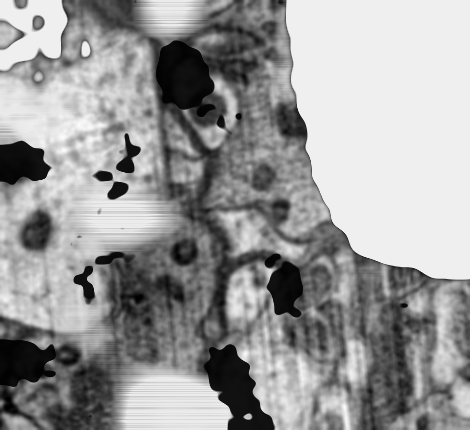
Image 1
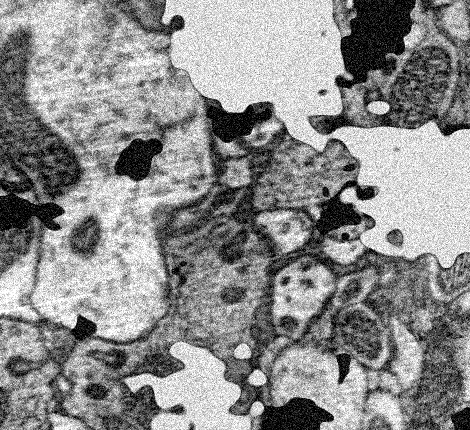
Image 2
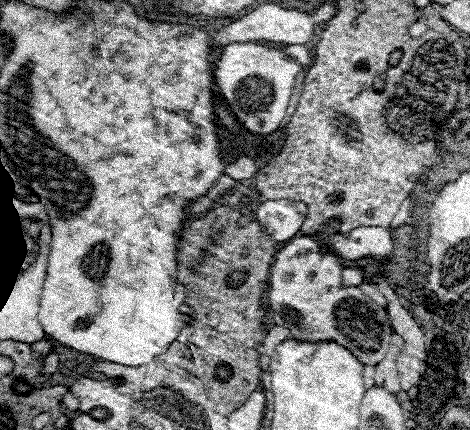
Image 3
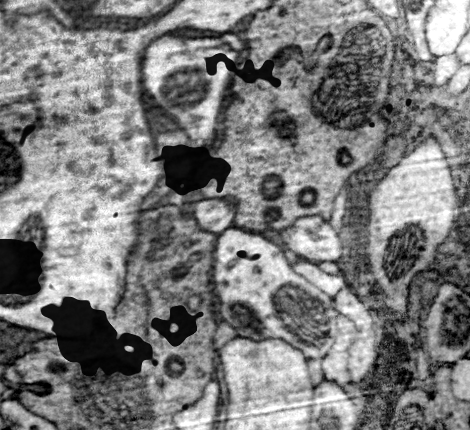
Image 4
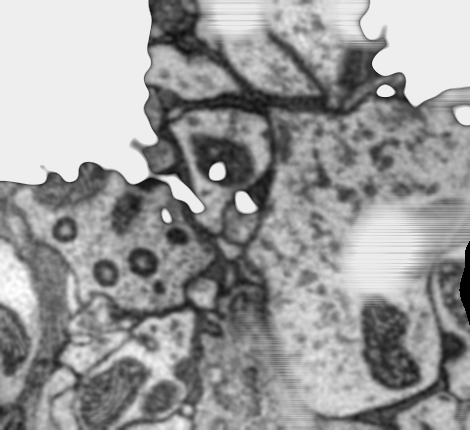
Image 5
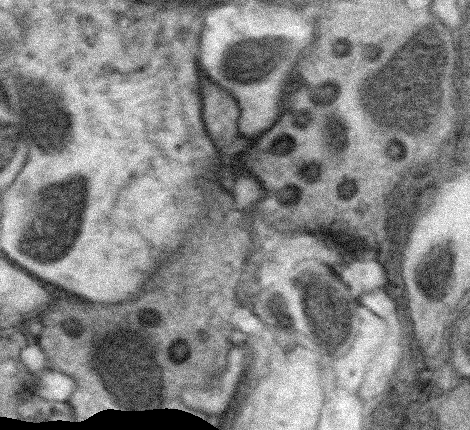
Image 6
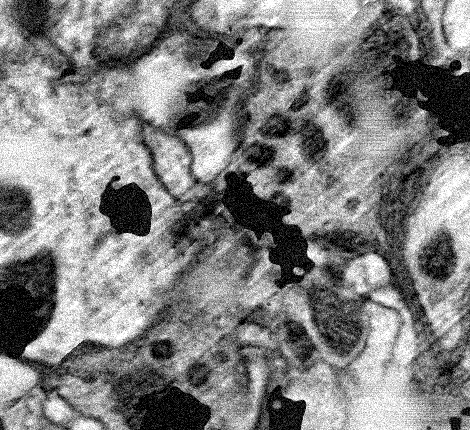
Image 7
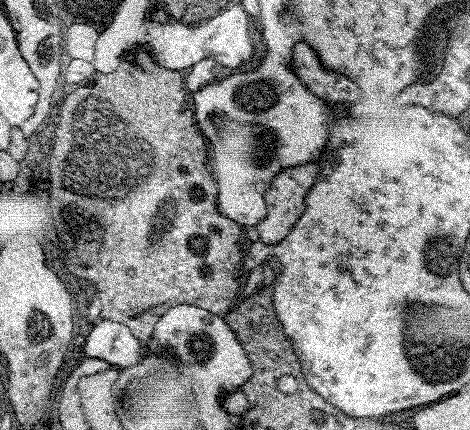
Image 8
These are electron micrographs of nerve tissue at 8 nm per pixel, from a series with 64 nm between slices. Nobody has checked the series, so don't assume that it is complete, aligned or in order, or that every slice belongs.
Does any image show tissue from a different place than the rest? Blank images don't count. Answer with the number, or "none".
none

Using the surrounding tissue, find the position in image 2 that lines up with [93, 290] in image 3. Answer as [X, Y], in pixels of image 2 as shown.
[85, 272]

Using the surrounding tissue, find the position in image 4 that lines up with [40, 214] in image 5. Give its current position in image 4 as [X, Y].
[373, 140]

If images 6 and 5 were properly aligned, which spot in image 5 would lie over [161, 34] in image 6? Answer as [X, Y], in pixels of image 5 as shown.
[312, 148]

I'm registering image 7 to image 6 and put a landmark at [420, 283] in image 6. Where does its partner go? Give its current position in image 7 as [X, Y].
[422, 268]

